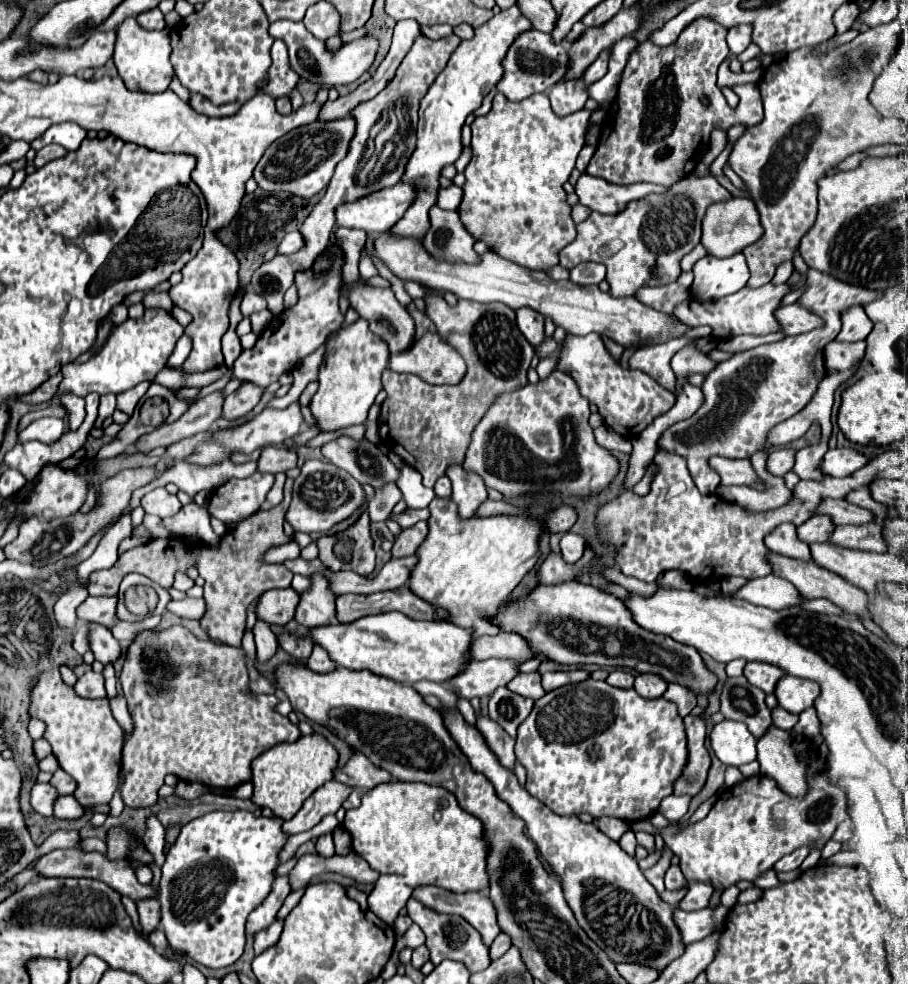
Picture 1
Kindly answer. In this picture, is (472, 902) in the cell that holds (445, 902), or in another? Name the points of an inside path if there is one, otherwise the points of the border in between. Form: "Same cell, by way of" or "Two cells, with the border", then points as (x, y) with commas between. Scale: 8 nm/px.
Same cell, by way of (458, 899)

